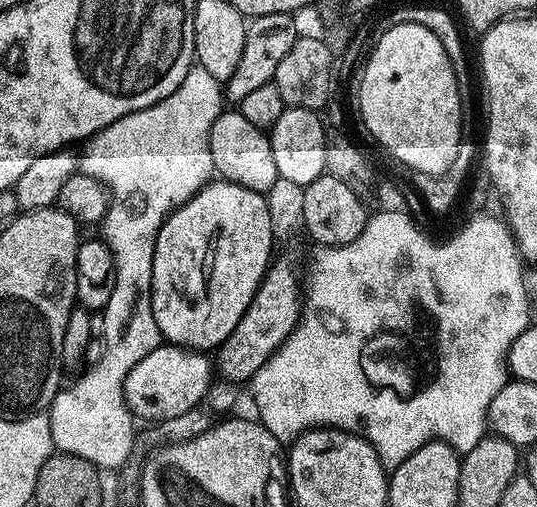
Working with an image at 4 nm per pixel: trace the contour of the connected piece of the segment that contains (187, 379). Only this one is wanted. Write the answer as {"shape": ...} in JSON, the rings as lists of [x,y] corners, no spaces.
{"shape":[[[164,343],[145,354],[145,358],[141,358],[141,362],[137,362],[133,370],[129,370],[129,378],[125,378],[123,383],[123,393],[132,417],[140,421],[158,422],[177,418],[177,414],[185,414],[185,410],[200,407],[212,379],[213,364],[204,353]]]}

